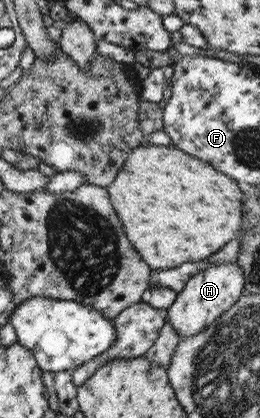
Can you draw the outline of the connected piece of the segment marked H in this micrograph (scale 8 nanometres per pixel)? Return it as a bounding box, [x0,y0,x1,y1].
[166,261,244,338]

